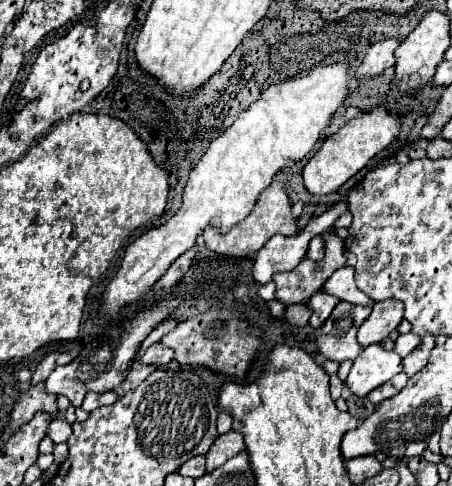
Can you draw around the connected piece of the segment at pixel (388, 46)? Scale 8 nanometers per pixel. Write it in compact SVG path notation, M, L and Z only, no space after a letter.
M387 38L381 42L375 42L369 52L365 54L361 66L357 68L359 74L363 74L365 78L373 78L377 74L383 74L387 68L395 66L395 48L401 44L401 38Z

